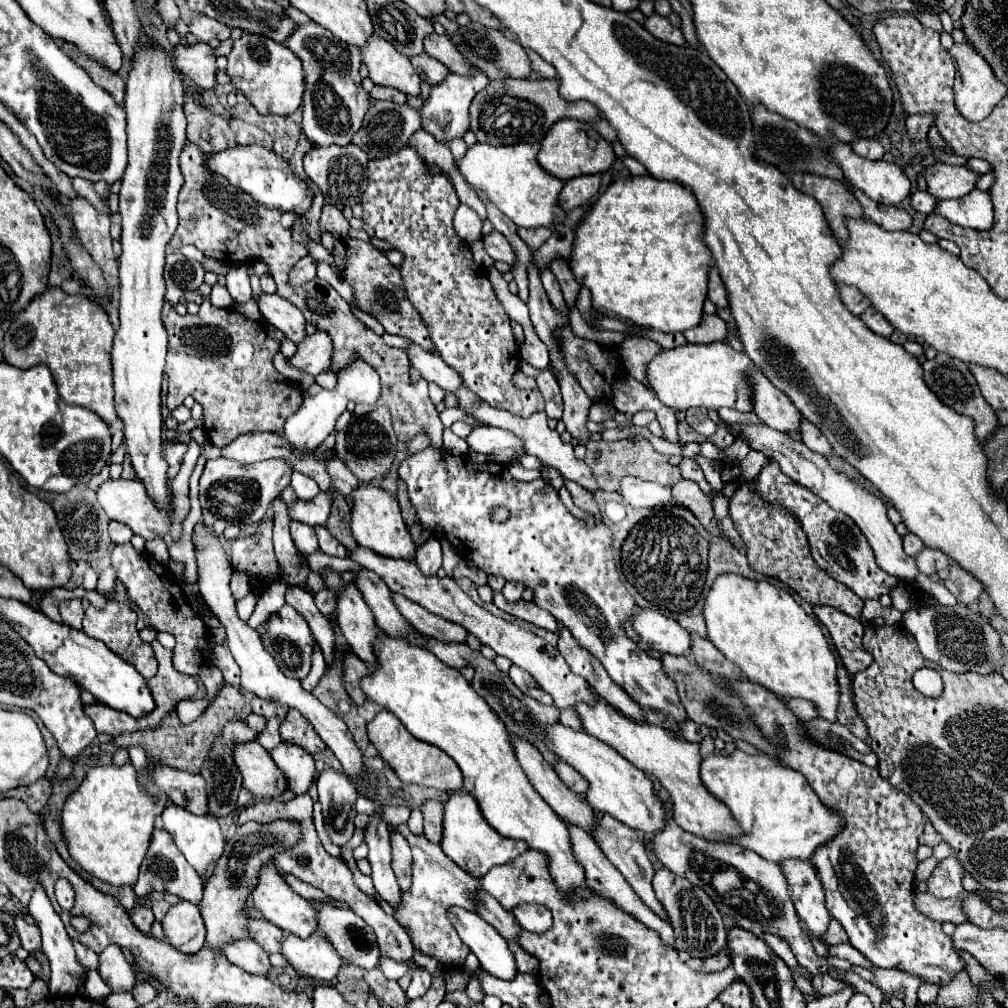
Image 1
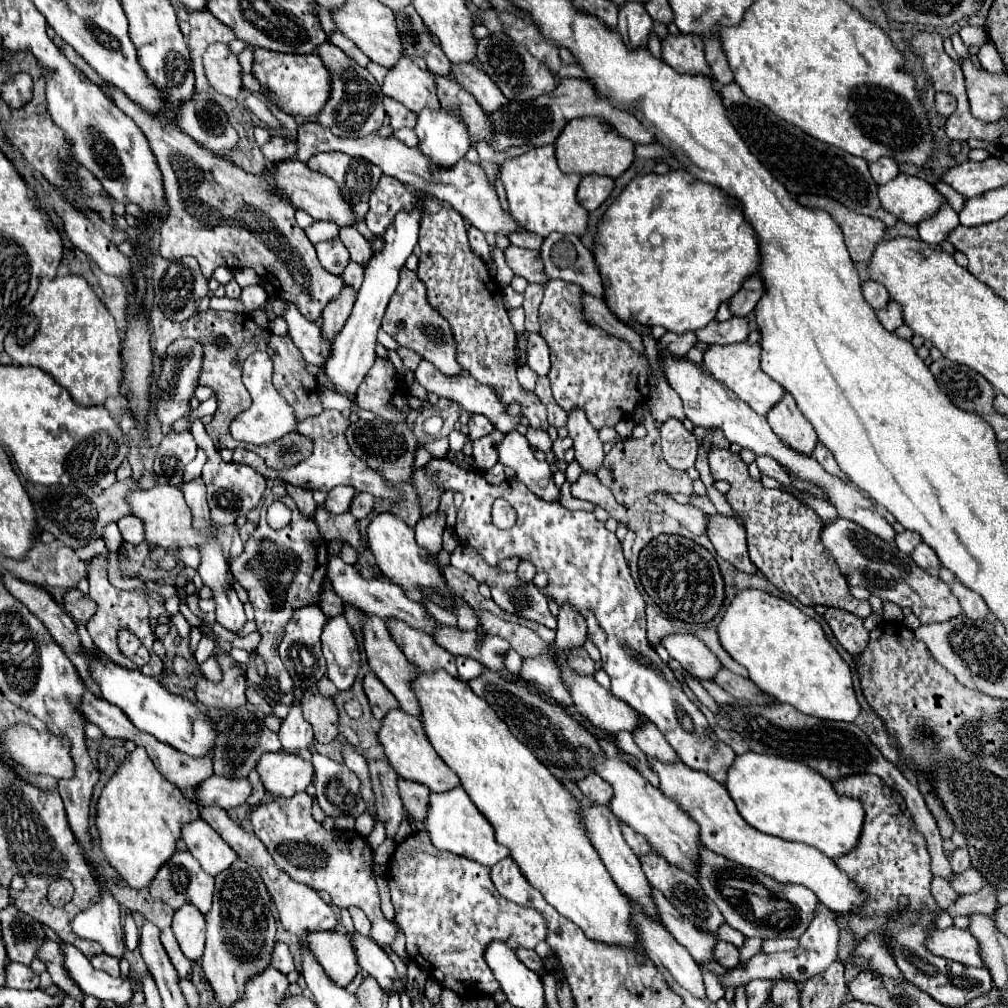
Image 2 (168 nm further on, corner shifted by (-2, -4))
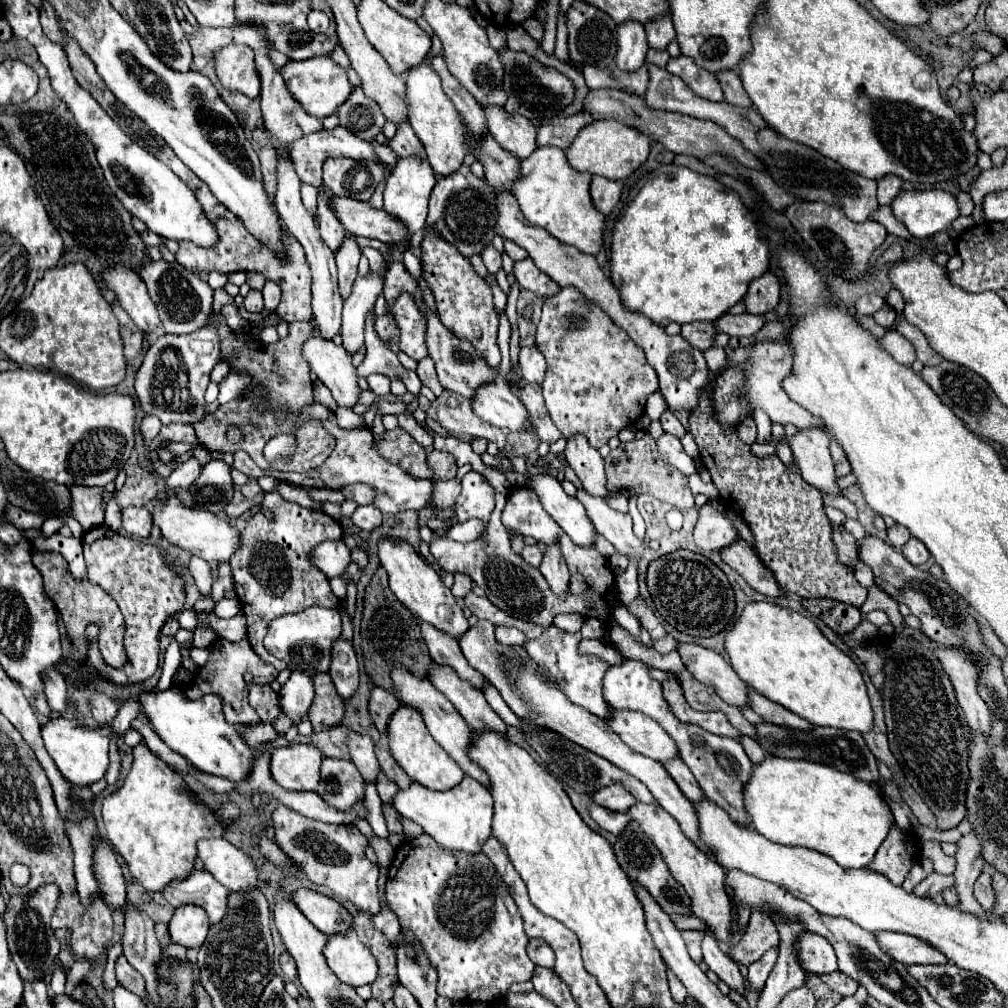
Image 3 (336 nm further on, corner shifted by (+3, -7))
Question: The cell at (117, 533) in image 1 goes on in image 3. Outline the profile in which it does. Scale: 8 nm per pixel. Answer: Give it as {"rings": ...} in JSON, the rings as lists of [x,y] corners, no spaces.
{"rings":[[[130,506],[122,512],[122,526],[132,538],[148,538],[152,530],[152,514],[148,506]]]}

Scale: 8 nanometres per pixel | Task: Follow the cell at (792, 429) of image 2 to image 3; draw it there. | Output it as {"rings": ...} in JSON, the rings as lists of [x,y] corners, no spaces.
{"rings":[[[808,428],[788,440],[794,460],[802,472],[802,478],[828,496],[840,496],[838,476],[828,450],[828,436],[824,430]]]}

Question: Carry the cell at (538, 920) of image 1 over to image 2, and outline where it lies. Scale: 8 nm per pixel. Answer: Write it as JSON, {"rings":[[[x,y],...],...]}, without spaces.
{"rings":[[[427,831],[413,833],[403,843],[397,845],[389,861],[387,883],[391,889],[391,903],[395,907],[395,923],[405,933],[409,957],[419,967],[423,967],[423,971],[431,979],[441,983],[441,987],[453,989],[457,995],[461,995],[461,999],[491,995],[493,991],[499,991],[499,983],[495,981],[491,969],[483,959],[483,951],[487,943],[499,939],[505,941],[511,949],[519,945],[527,949],[535,949],[547,937],[547,923],[539,911],[531,907],[521,907],[501,897],[493,887],[489,869],[483,869],[483,865],[475,865],[475,861],[467,861],[463,857],[455,857],[453,853],[435,849],[431,845]]]}

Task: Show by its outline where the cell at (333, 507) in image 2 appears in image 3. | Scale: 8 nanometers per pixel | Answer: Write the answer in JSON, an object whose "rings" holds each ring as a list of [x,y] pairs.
{"rings":[[[348,484],[344,486],[344,494],[346,498],[352,498],[356,504],[372,504],[376,496],[374,488],[366,484]]]}

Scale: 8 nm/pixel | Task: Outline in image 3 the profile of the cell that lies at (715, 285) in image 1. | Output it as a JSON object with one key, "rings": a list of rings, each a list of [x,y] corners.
{"rings":[[[766,272],[764,276],[750,284],[748,294],[744,298],[746,310],[750,314],[764,314],[770,312],[770,308],[774,310],[780,302],[780,288],[782,288],[780,280],[772,272]]]}

